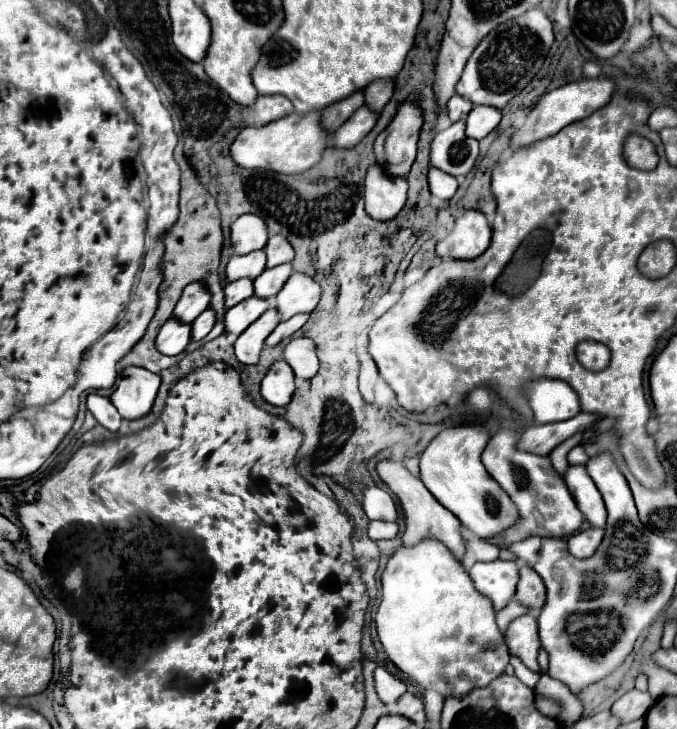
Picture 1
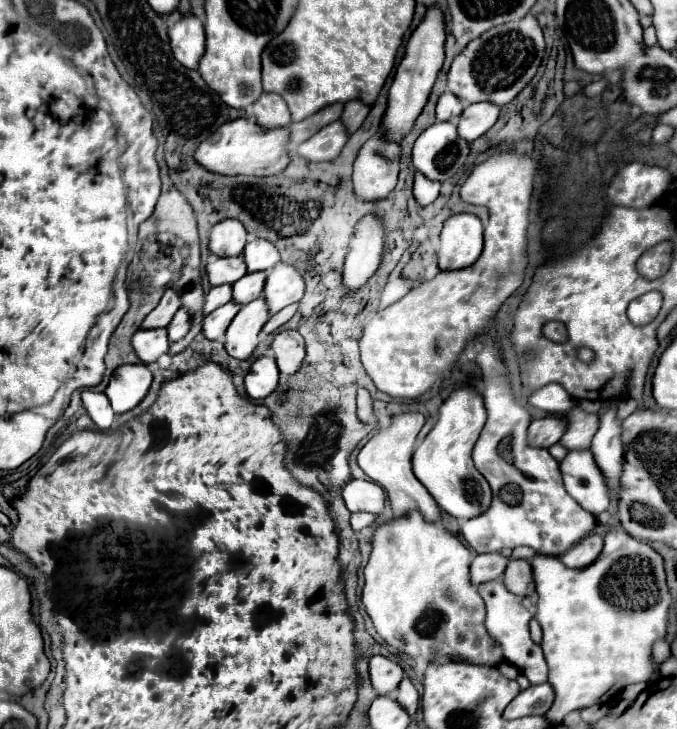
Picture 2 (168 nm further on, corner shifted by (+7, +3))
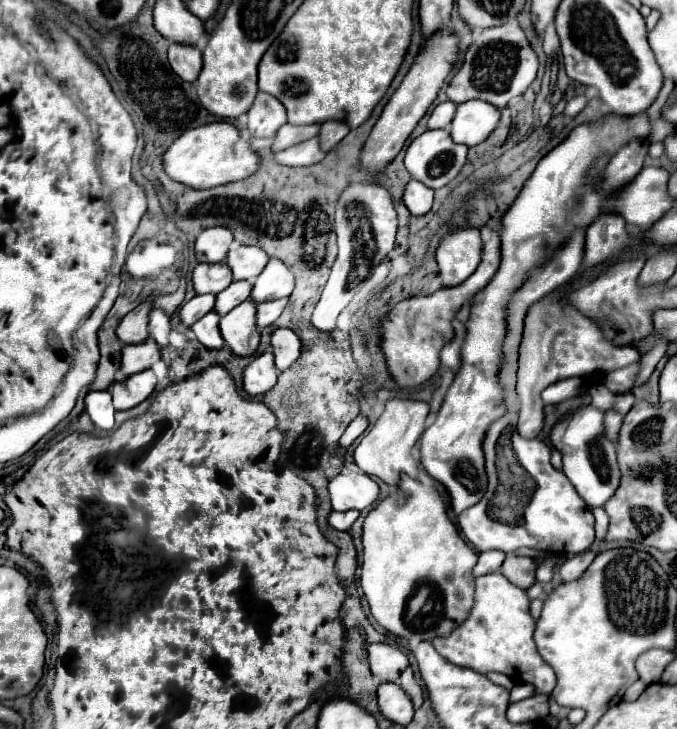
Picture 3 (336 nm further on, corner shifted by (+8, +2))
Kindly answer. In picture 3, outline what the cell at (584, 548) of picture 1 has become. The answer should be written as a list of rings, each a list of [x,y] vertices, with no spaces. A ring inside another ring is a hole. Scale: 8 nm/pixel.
[[[585,550],[583,554],[569,556],[569,558],[563,562],[561,570],[559,570],[561,580],[563,580],[563,582],[577,580],[577,578],[589,568],[589,564],[595,560],[595,556],[597,556],[597,552],[593,552],[593,550]]]

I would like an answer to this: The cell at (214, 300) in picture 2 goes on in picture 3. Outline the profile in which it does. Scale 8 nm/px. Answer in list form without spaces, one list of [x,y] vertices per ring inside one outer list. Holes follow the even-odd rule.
[[[201,294],[201,296],[195,296],[193,300],[185,302],[185,304],[181,306],[181,312],[179,312],[181,322],[187,324],[187,326],[193,326],[199,318],[203,318],[207,312],[213,310],[215,298],[217,298],[217,296],[213,296],[213,294],[205,294],[205,296]]]

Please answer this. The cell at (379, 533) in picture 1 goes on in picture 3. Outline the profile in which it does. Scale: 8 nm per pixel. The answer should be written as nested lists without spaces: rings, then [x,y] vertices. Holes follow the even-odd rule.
[[[347,510],[347,512],[331,512],[329,514],[329,524],[335,526],[337,530],[349,530],[353,522],[359,518],[359,510]]]

